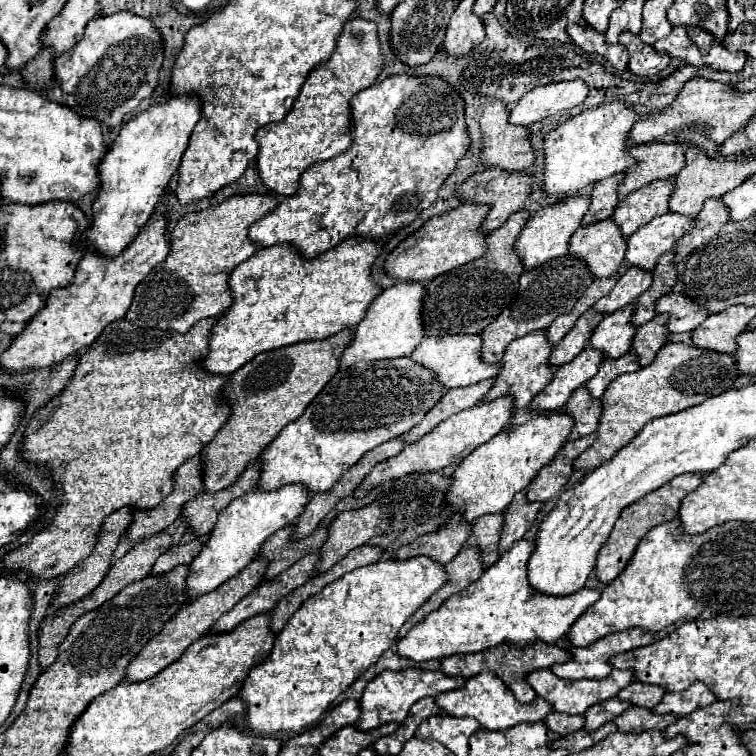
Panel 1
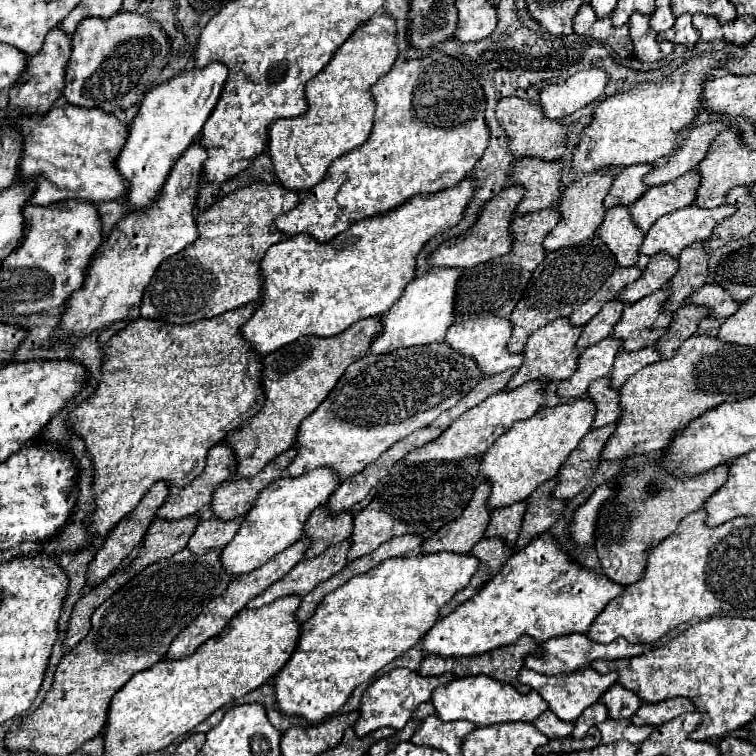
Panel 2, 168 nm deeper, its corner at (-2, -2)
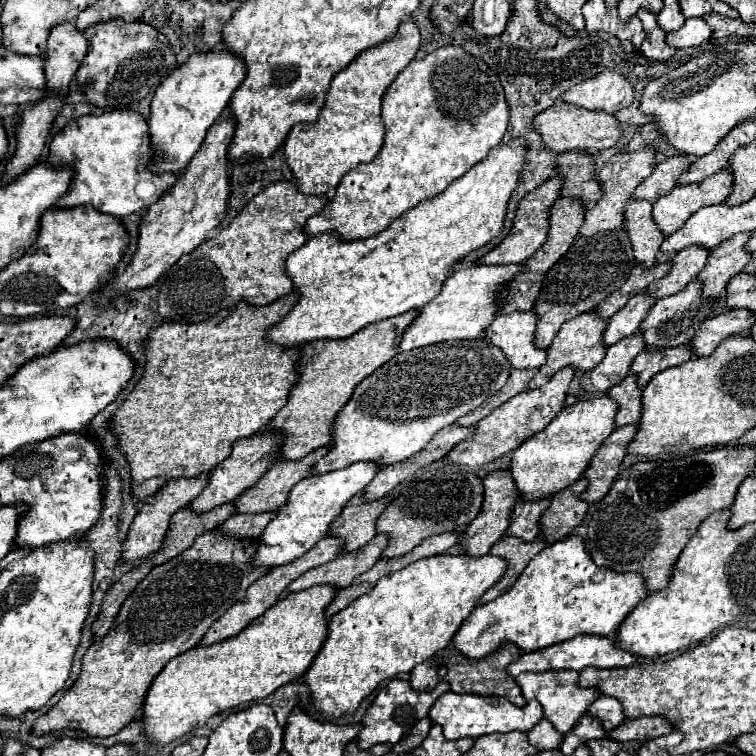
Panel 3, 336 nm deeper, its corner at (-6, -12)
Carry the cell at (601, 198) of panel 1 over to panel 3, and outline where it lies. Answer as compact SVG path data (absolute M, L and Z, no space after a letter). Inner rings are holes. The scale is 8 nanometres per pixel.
M675 156L669 160L663 160L661 164L653 166L653 172L649 178L645 178L635 190L635 200L647 200L647 202L655 202L657 198L661 198L663 194L667 194L669 190L675 188L677 178L681 176L681 172L685 172L689 168L689 158L687 156Z

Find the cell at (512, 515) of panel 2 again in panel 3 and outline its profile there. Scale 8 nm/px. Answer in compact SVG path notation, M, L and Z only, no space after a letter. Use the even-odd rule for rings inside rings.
M543 498L539 502L517 502L511 518L509 528L505 536L517 536L525 542L531 542L539 534L539 516L543 510L549 508L549 498Z

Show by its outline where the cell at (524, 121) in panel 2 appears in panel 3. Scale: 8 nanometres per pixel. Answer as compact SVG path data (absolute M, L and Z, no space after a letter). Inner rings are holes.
M565 102L553 104L545 112L539 112L533 120L533 126L539 132L539 136L543 138L545 148L549 148L555 154L573 152L573 150L575 152L585 152L585 154L597 154L605 148L615 146L615 142L621 136L619 124L611 114L607 114L607 112L589 112L585 108L577 108L577 106L565 104Z

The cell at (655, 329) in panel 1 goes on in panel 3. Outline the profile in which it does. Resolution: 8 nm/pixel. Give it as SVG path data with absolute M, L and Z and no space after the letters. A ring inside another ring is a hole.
M729 310L715 318L707 318L701 324L701 328L695 332L693 340L689 342L693 348L693 354L699 358L709 356L721 340L725 340L733 334L739 334L743 330L749 330L753 322L755 322L755 318L747 310Z

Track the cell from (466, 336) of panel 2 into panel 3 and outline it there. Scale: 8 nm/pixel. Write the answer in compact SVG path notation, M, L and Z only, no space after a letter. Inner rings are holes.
M513 312L497 316L493 324L481 334L481 338L497 346L505 354L511 368L539 368L545 362L547 352L533 346L535 322L537 316L533 312Z

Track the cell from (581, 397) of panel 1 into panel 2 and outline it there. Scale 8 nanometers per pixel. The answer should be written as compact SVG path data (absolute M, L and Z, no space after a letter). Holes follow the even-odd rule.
M609 376L597 378L593 382L593 386L589 386L587 394L589 394L589 398L593 398L593 402L597 406L593 428L601 428L601 426L607 426L607 424L613 424L619 420L619 416L623 412L621 404L619 404L619 392L615 388L611 388Z

